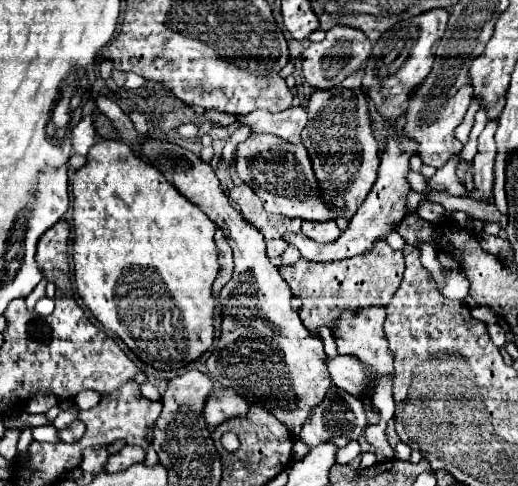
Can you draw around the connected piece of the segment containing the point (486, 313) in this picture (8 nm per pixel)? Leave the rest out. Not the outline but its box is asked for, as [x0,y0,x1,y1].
[471,306,497,323]

